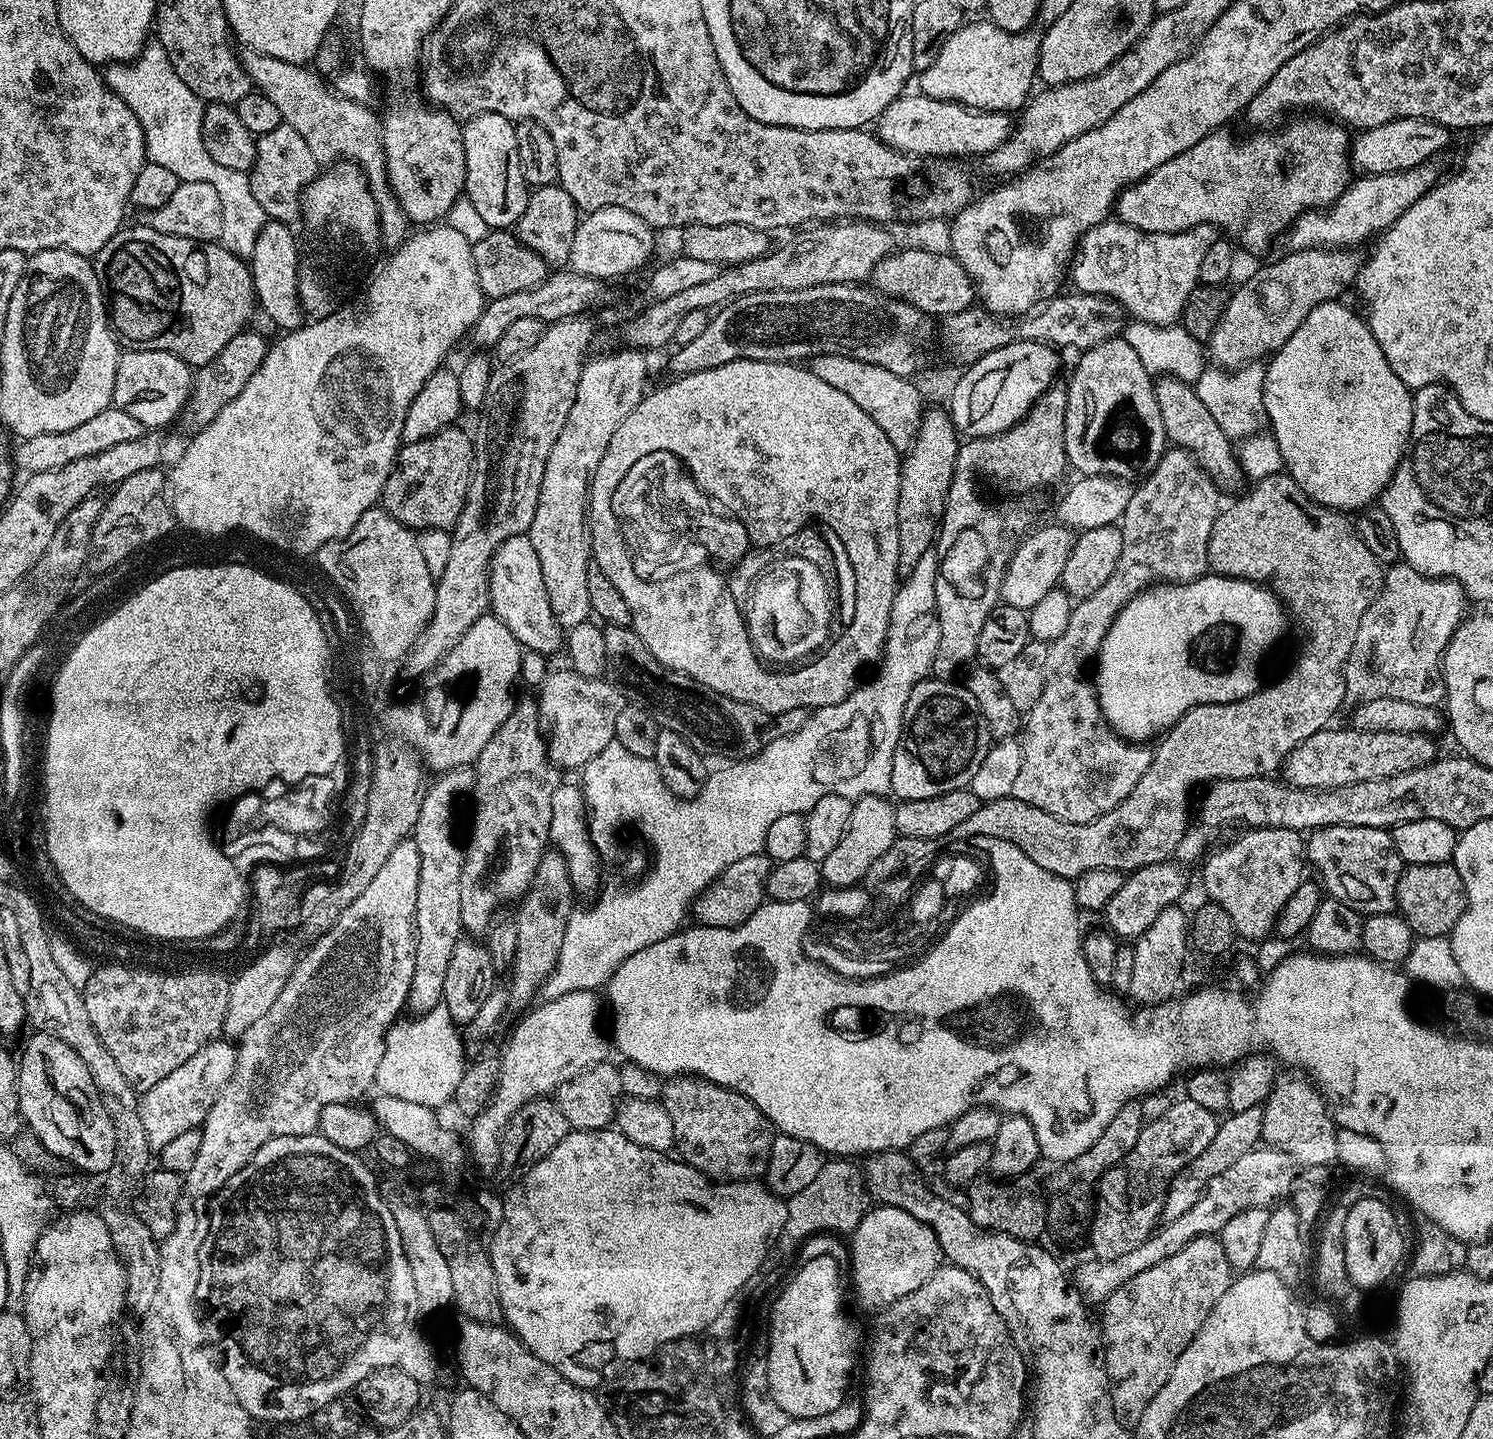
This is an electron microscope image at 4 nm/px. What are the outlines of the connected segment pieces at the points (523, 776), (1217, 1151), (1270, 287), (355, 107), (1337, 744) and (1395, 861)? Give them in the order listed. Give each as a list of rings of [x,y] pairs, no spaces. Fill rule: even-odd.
[[[521,699],[517,703],[510,718],[498,726],[494,738],[482,746],[482,754],[478,754],[474,769],[476,781],[470,795],[472,829],[468,832],[468,842],[466,840],[463,845],[461,868],[461,926],[465,933],[484,934],[497,919],[499,908],[515,905],[528,893],[534,870],[538,870],[538,862],[550,844],[550,798],[554,798],[554,790],[562,782],[562,776],[548,759],[548,745],[535,699]]]
[[[1258,1107],[1225,1115],[1217,1123],[1216,1133],[1210,1146],[1206,1146],[1206,1150],[1202,1150],[1202,1154],[1198,1154],[1198,1158],[1194,1158],[1194,1162],[1187,1164],[1170,1182],[1168,1193],[1164,1199],[1163,1223],[1170,1224],[1176,1218],[1181,1217],[1186,1210],[1192,1209],[1194,1202],[1198,1202],[1198,1198],[1202,1198],[1202,1194],[1214,1177],[1222,1174],[1222,1170],[1226,1170],[1229,1166],[1234,1166],[1234,1162],[1238,1162],[1238,1158],[1242,1158],[1242,1154],[1250,1154],[1250,1150],[1261,1143],[1263,1117],[1264,1109]]]
[[[1307,248],[1301,252],[1289,251],[1288,256],[1260,268],[1237,292],[1228,297],[1228,305],[1214,326],[1214,334],[1206,342],[1206,352],[1211,363],[1218,369],[1235,370],[1245,365],[1254,364],[1271,357],[1302,326],[1302,318],[1322,302],[1340,300],[1347,288],[1351,289],[1360,273],[1361,257],[1356,257],[1352,250],[1338,248]]]
[[[247,46],[241,47],[238,55],[241,66],[252,79],[253,89],[270,98],[270,102],[278,106],[281,121],[302,134],[317,165],[332,166],[337,162],[351,162],[357,166],[376,199],[383,243],[392,244],[391,246],[403,244],[410,235],[410,221],[400,209],[392,187],[388,185],[381,117],[377,113],[375,116],[368,104],[359,104],[357,100],[338,95],[335,87],[329,81],[327,84],[324,81],[327,79],[319,71],[311,72],[311,67],[282,62],[282,58],[270,58],[270,54],[262,54]]]
[[[1329,726],[1310,734],[1286,757],[1282,765],[1283,779],[1294,788],[1341,788],[1347,784],[1370,782],[1406,774],[1415,768],[1425,768],[1437,759],[1436,744],[1431,735],[1390,734],[1389,732],[1359,732],[1356,728]]]
[[[1335,824],[1318,828],[1311,833],[1306,840],[1306,860],[1316,871],[1320,884],[1325,888],[1327,895],[1338,902],[1346,902],[1356,912],[1365,917],[1383,912],[1396,912],[1396,891],[1400,876],[1406,867],[1404,859],[1398,854],[1398,850],[1392,841],[1392,833],[1386,828],[1375,828],[1374,826],[1346,826]]]

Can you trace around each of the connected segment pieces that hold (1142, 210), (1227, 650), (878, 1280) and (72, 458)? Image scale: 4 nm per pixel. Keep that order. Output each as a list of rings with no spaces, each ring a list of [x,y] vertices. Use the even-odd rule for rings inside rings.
[[[1304,114],[1301,120],[1292,120],[1285,128],[1256,130],[1239,144],[1228,130],[1206,134],[1202,142],[1182,150],[1170,162],[1162,162],[1146,178],[1129,184],[1116,197],[1114,212],[1123,223],[1143,232],[1170,234],[1190,230],[1194,226],[1213,224],[1217,230],[1240,235],[1239,247],[1248,252],[1264,252],[1276,235],[1283,233],[1305,210],[1326,208],[1335,202],[1354,176],[1350,159],[1350,132],[1345,125],[1320,114]]]
[[[1205,574],[1197,580],[1187,582],[1157,582],[1150,588],[1139,592],[1119,614],[1112,619],[1111,626],[1099,637],[1100,657],[1096,660],[1096,676],[1094,675],[1094,687],[1096,697],[1100,703],[1102,714],[1125,740],[1133,742],[1148,742],[1151,736],[1159,737],[1179,722],[1187,712],[1199,704],[1225,704],[1246,698],[1254,694],[1262,687],[1260,680],[1260,667],[1264,664],[1264,655],[1275,646],[1284,632],[1284,620],[1286,624],[1286,609],[1271,588],[1262,584],[1251,582],[1229,582],[1223,576]]]
[[[887,1206],[869,1207],[862,1222],[858,1222],[856,1231],[851,1233],[850,1277],[852,1276],[853,1282],[856,1283],[857,1294],[870,1307],[876,1308],[875,1310],[889,1308],[890,1305],[906,1298],[906,1294],[914,1294],[914,1290],[918,1290],[918,1286],[922,1286],[922,1282],[929,1280],[941,1266],[942,1257],[934,1230],[930,1226],[918,1222],[918,1218],[914,1218],[914,1214],[906,1214],[906,1210]]]
[[[109,406],[106,410],[102,410],[102,414],[94,414],[94,418],[82,422],[82,426],[74,426],[74,430],[23,437],[15,445],[14,463],[21,473],[24,471],[24,474],[54,470],[66,466],[67,463],[77,462],[80,458],[101,454],[110,446],[119,446],[122,442],[133,442],[134,439],[145,436],[145,433],[145,426],[142,422],[138,422],[138,418],[126,414],[126,410]]]

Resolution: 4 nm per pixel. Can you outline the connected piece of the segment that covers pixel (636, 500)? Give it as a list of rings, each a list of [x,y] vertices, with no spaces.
[[[735,360],[710,370],[676,376],[665,388],[653,392],[651,389],[622,418],[606,446],[606,454],[602,454],[602,462],[598,462],[588,497],[592,558],[602,574],[614,582],[626,606],[630,606],[630,626],[662,666],[686,674],[718,694],[746,702],[761,713],[834,706],[858,687],[864,664],[875,665],[884,655],[890,610],[901,575],[898,518],[901,463],[901,449],[886,438],[878,422],[842,390],[822,382],[811,367],[779,360]]]

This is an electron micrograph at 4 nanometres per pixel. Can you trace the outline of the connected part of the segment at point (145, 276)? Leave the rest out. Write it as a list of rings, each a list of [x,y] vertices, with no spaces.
[[[147,226],[128,227],[121,227],[94,257],[106,285],[106,307],[113,332],[132,348],[169,352],[196,370],[206,366],[225,349],[226,342],[249,327],[248,315],[258,304],[249,265],[220,242],[162,234]]]

